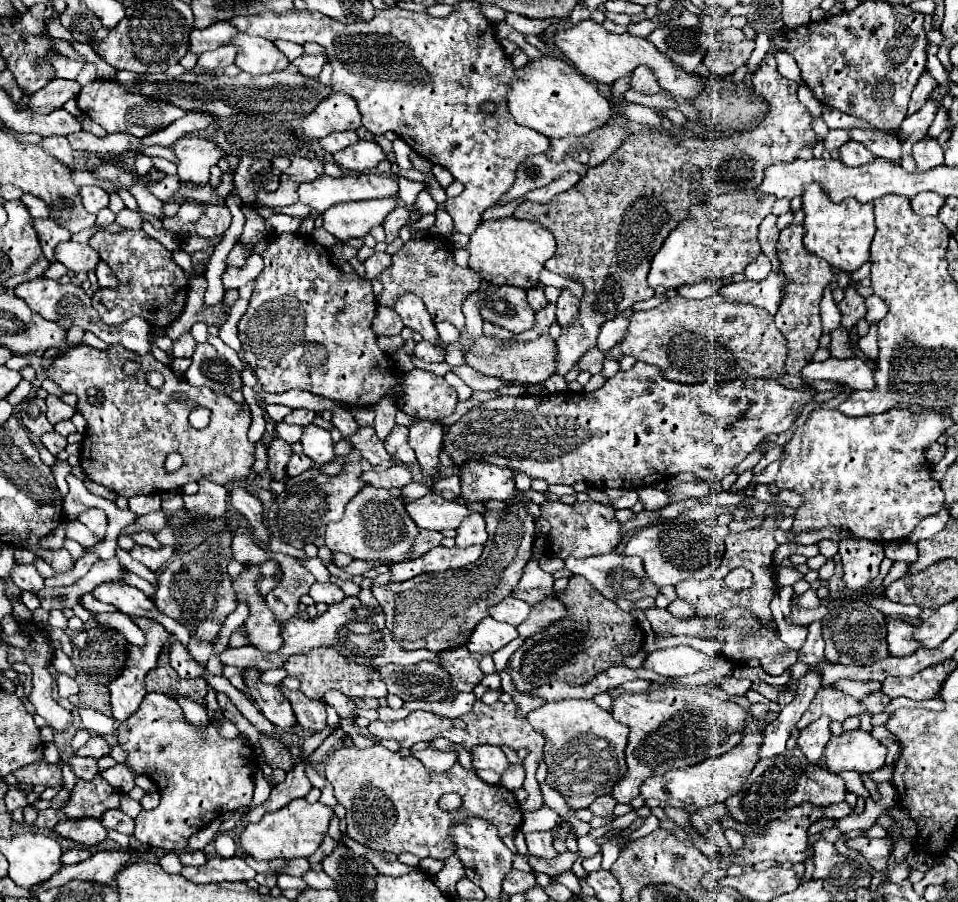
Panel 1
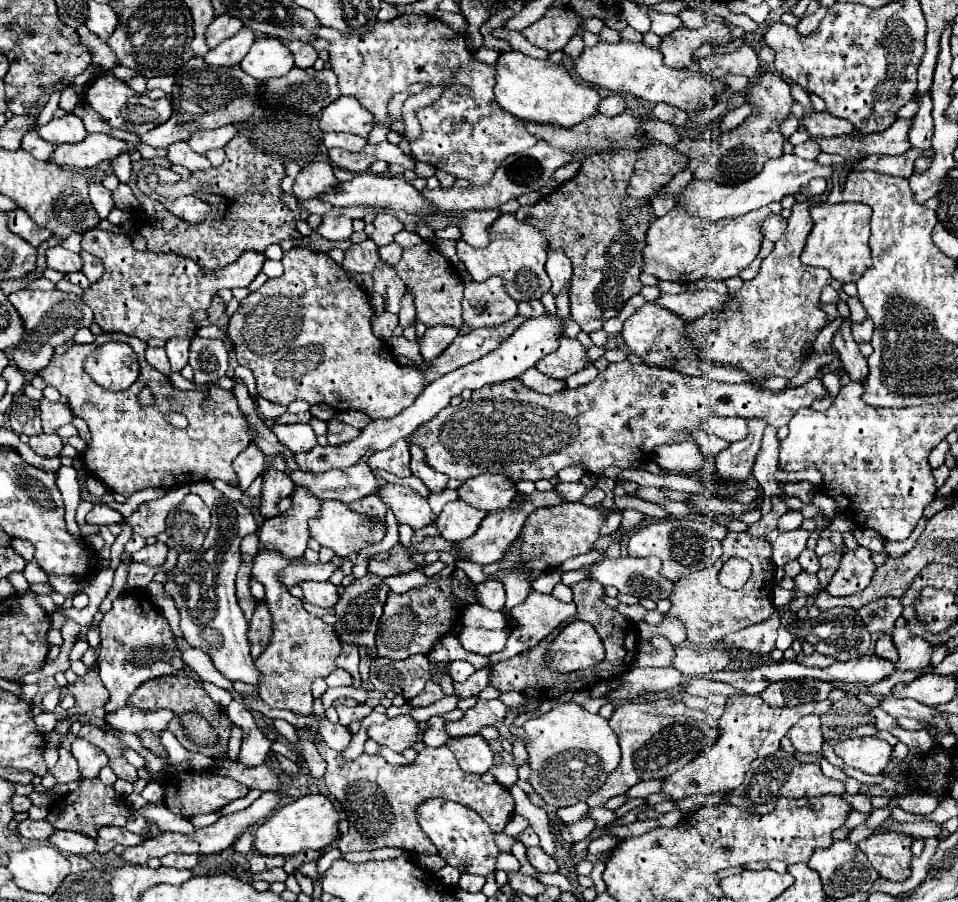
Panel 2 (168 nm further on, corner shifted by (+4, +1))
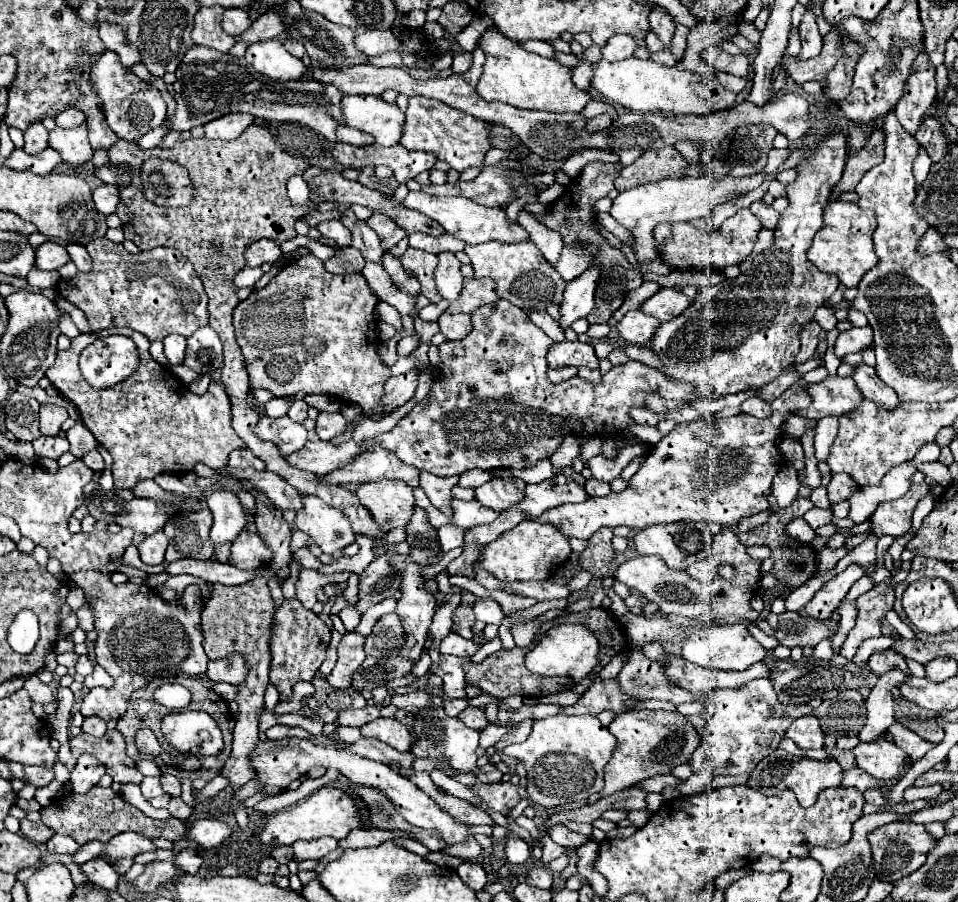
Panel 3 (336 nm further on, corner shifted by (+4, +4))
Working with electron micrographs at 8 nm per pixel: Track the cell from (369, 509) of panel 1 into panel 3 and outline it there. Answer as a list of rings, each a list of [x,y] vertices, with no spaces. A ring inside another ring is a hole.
[[[306,496],[304,508],[296,514],[296,528],[306,532],[324,554],[334,554],[352,544],[354,532],[350,520],[338,512],[338,508],[326,504],[318,496]]]

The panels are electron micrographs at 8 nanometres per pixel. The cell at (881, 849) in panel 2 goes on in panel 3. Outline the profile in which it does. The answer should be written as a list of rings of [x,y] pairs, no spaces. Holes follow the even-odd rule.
[[[892,822],[876,828],[874,832],[868,834],[868,842],[872,846],[872,856],[874,856],[874,868],[880,880],[884,882],[896,882],[914,870],[918,870],[926,862],[928,850],[934,848],[936,838],[926,834],[922,824],[912,824],[912,822]]]

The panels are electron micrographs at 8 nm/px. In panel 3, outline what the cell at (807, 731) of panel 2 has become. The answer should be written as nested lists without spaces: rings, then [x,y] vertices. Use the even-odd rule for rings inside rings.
[[[802,716],[796,718],[788,732],[786,738],[796,742],[798,748],[824,748],[824,732],[820,730],[818,718],[816,716]]]

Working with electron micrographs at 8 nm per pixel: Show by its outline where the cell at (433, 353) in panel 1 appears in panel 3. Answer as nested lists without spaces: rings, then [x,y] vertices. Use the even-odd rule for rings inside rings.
[[[444,312],[440,316],[438,324],[440,324],[440,332],[446,336],[446,340],[460,340],[472,330],[470,316],[466,316],[466,314],[448,314],[448,312]]]

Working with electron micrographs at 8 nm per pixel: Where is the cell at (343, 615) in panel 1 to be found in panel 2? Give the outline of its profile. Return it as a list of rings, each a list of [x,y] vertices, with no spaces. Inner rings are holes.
[[[366,573],[362,579],[354,579],[354,581],[346,587],[346,591],[344,591],[344,595],[340,597],[340,601],[334,605],[336,617],[338,617],[334,629],[336,629],[338,639],[340,639],[340,641],[346,641],[346,643],[352,643],[352,645],[356,645],[356,647],[368,647],[370,653],[376,657],[374,635],[376,635],[376,625],[378,625],[378,621],[380,621],[380,617],[382,617],[382,607],[384,607],[386,599],[388,599],[388,593],[390,593],[388,585],[386,585],[384,579],[378,577],[378,575]]]

